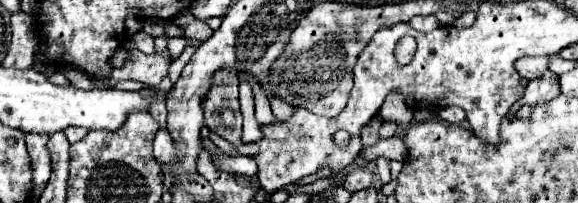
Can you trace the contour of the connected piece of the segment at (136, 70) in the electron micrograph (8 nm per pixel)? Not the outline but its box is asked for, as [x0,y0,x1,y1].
[92,49,170,87]

